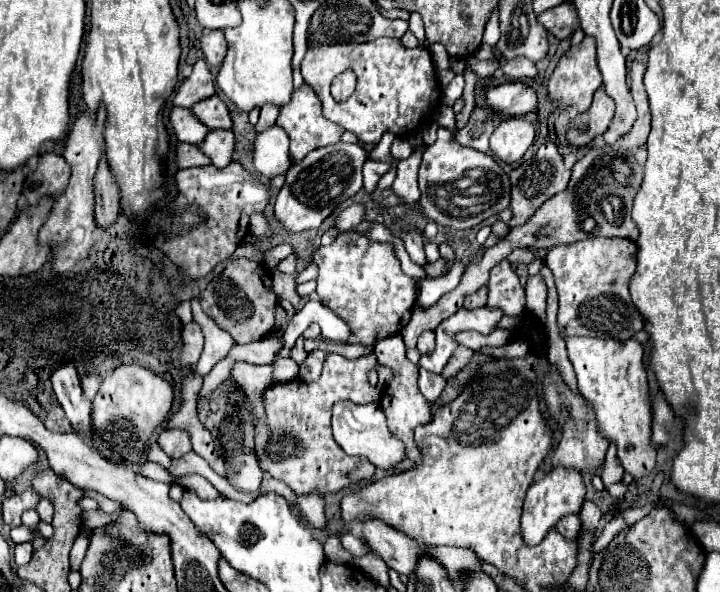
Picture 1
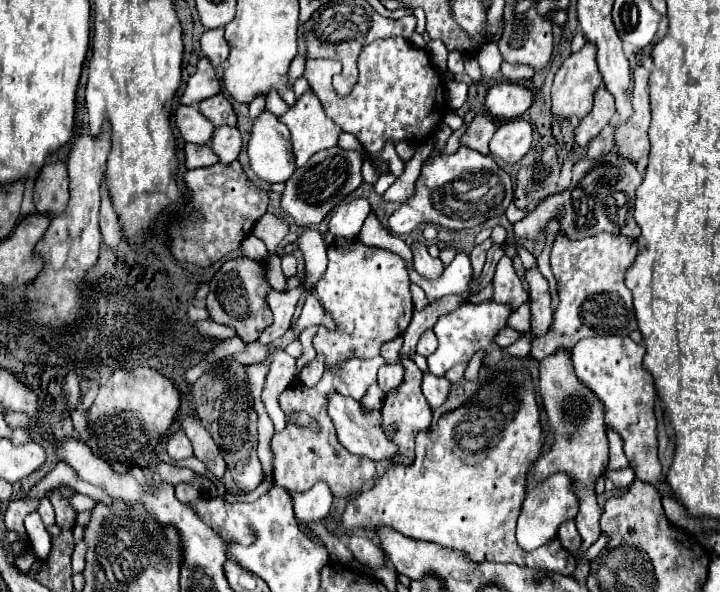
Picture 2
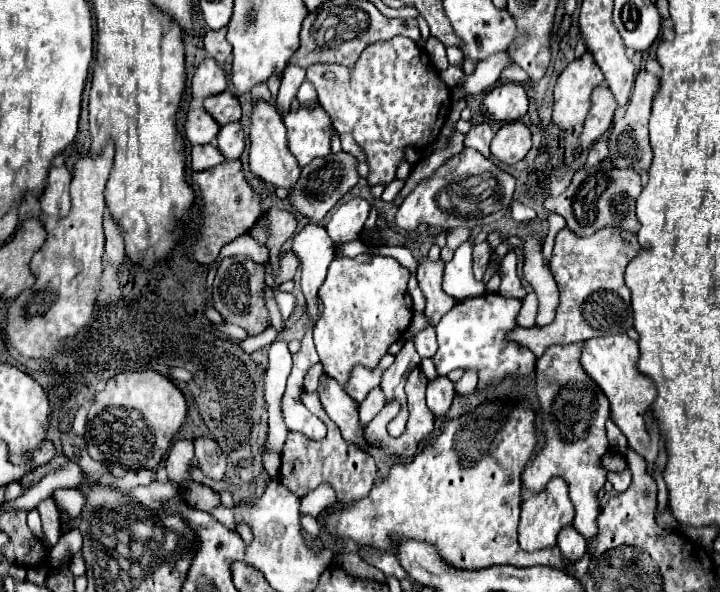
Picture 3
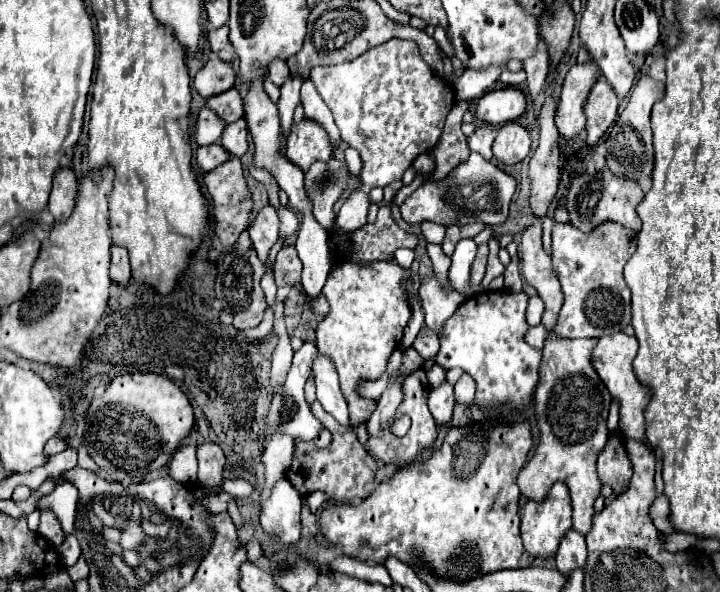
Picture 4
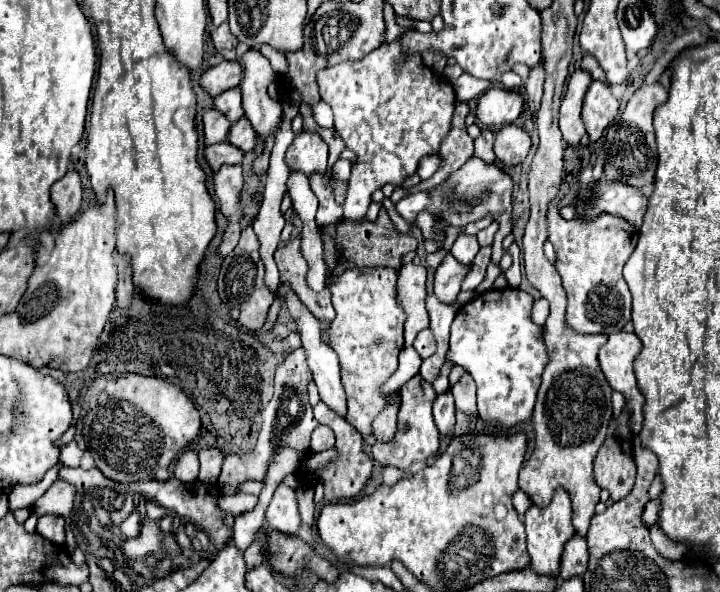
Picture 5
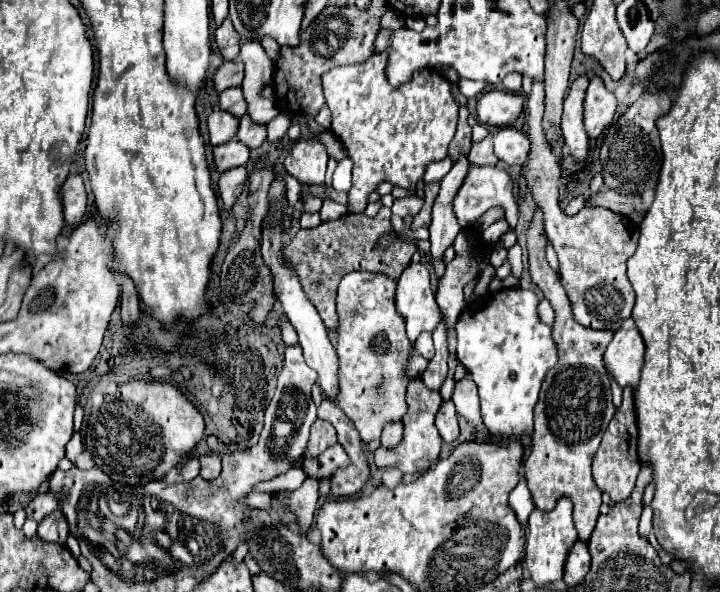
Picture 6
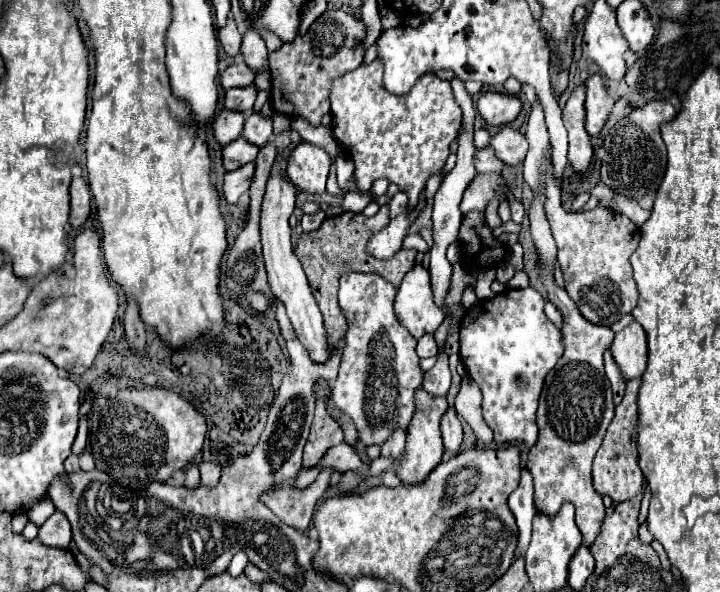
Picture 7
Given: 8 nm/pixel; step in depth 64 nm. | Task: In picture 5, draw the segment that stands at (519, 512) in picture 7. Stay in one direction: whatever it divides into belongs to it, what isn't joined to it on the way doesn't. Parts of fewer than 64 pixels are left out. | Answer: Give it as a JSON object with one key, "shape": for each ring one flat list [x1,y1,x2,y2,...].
{"shape":[[518,490,516,494,514,494,514,508,516,508,516,512,520,514,520,516,524,516,526,514,526,510,532,506,532,502,530,502,530,498,522,492,522,490]]}

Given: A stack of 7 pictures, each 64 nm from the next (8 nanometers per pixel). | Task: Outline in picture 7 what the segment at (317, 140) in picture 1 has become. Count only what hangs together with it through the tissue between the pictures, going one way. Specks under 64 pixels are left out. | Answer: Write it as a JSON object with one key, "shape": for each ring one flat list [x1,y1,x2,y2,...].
{"shape":[[298,144,288,158,288,176,292,182,312,194,322,194,326,190,326,178,330,170,330,156,312,144]]}

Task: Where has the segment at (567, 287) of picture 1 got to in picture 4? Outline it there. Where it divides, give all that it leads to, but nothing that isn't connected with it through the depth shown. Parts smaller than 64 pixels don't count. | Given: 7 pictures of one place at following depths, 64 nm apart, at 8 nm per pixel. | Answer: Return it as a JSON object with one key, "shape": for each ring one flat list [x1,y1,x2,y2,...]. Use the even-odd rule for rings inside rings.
{"shape":[[570,222,554,224,552,230,552,266,564,292,564,304,552,332,558,338,600,338,624,330,630,324,630,290,622,278,622,268,636,252,636,232,614,222,604,222,596,230,584,234],[542,324,530,328,530,330,524,334,524,340,528,340,528,344,532,344,534,348,542,348,546,338,548,338,548,332,546,332,546,328,544,328]]}

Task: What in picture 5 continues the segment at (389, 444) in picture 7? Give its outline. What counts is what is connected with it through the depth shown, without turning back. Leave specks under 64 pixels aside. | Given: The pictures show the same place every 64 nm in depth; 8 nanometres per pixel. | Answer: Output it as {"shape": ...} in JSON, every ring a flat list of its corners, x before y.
{"shape":[[390,394,388,404,384,406,380,416,376,416,376,420,372,424,372,434,376,436,376,440,392,440,392,436,396,432,398,406,400,406,400,396]]}

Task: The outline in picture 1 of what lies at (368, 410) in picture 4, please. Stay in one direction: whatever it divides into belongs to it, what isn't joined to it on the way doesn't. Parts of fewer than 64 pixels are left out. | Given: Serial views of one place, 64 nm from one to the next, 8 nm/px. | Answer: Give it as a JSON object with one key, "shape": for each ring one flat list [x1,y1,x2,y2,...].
{"shape":[[342,232,330,246,314,248,312,258,320,268,316,294,322,304,326,304,330,310,334,310,342,320,350,324,352,334,348,338,348,344,376,346,378,340,398,334,408,324,416,302,416,282,402,272,400,260,394,252,394,244,370,240,362,232]]}

